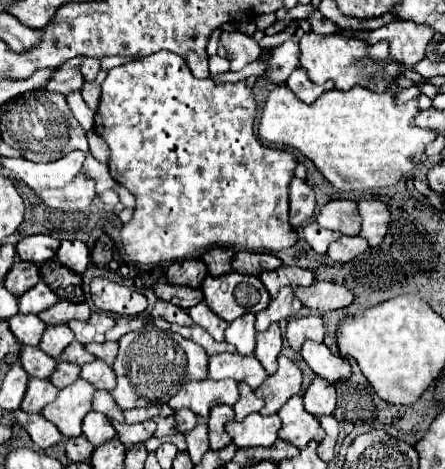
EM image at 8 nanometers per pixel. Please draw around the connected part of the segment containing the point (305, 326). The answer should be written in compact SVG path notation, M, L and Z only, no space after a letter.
M315 314L291 318L289 324L287 324L287 342L295 352L299 352L301 344L305 340L323 342L323 332L321 330L323 330L323 320Z

